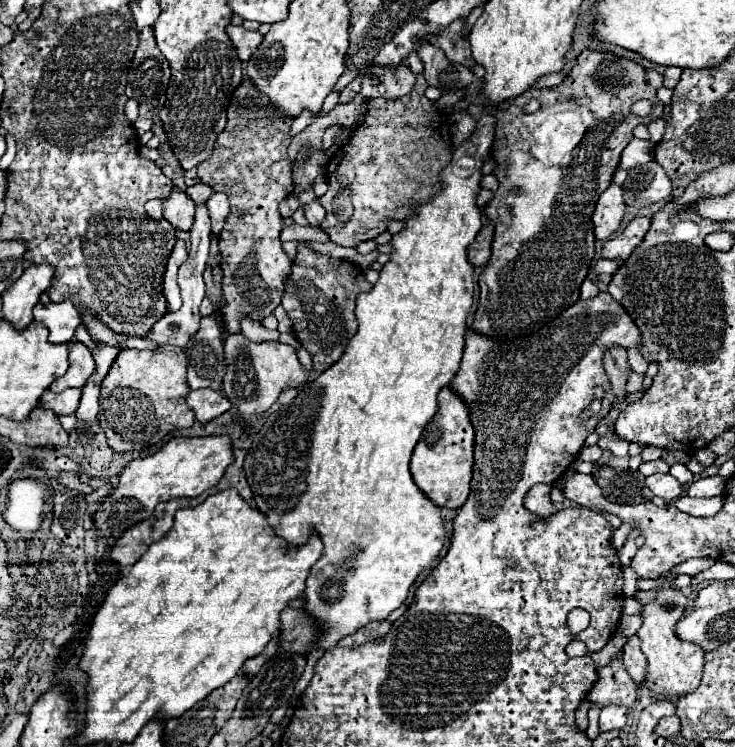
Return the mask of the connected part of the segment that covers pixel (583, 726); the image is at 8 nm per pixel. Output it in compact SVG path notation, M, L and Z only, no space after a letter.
M587 699L583 700L575 712L575 722L579 730L586 731L588 728L588 710L590 709L591 703Z

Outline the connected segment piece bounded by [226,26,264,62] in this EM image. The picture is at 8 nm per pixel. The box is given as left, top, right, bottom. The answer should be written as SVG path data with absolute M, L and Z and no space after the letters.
M228 26L226 32L228 32L230 40L234 42L236 52L242 62L246 62L252 56L252 52L260 46L260 42L264 38L260 32L250 32L250 30L244 30L242 26Z

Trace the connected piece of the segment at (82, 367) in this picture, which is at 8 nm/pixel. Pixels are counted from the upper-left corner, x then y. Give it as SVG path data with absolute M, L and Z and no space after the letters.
M72 338L68 342L68 350L70 350L70 368L60 380L52 382L50 386L52 392L64 392L66 388L82 388L84 382L92 376L94 358L90 348L78 342L76 338Z

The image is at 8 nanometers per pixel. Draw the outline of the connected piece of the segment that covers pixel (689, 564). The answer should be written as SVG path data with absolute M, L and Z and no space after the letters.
M692 558L692 560L686 560L686 562L674 566L672 570L668 570L668 572L662 574L662 576L668 576L668 574L676 574L676 576L678 576L678 574L688 574L688 576L694 576L694 574L698 574L698 572L708 570L714 562L716 562L716 560L712 560L712 558Z

